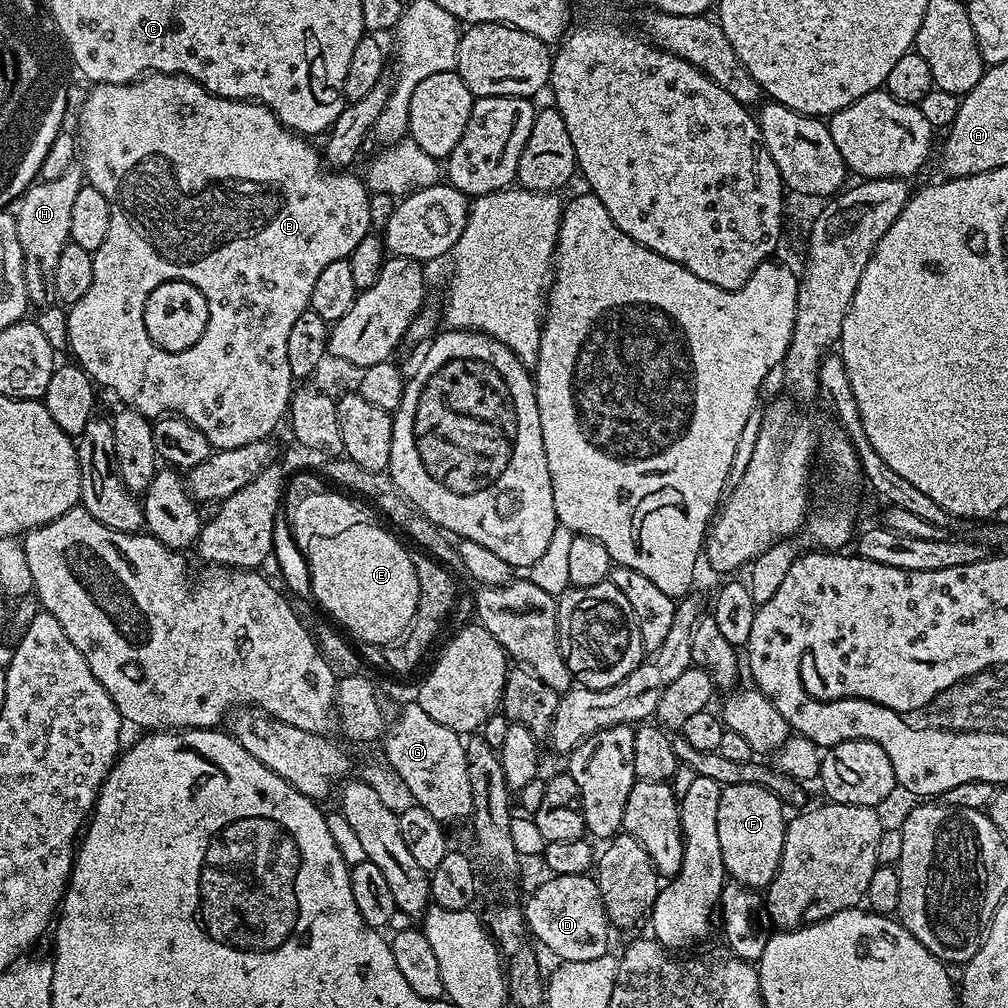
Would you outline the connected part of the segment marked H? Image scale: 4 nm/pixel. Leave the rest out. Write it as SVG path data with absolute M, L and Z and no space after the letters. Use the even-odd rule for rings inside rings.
M74 166L62 174L62 178L33 182L19 197L20 205L14 208L16 225L18 226L18 242L22 242L22 258L24 259L24 277L26 278L26 294L29 305L46 308L57 303L55 294L55 274L63 248L70 241L70 210L74 206L74 197L82 187L82 172Z

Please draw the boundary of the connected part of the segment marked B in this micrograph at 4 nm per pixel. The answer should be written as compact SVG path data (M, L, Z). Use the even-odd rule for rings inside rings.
M154 72L145 74L138 80L133 80L130 84L98 84L91 89L93 92L84 100L84 105L80 108L80 132L78 131L78 144L82 149L82 172L86 177L87 183L94 186L94 190L98 190L106 198L106 202L110 202L110 230L106 234L106 242L102 242L102 246L98 246L98 250L92 253L93 260L93 282L90 283L90 288L86 294L82 295L80 301L71 305L67 309L68 317L68 345L71 359L79 364L80 368L89 378L92 379L101 389L109 388L118 399L121 400L121 405L130 406L136 412L140 412L149 418L159 418L166 415L181 416L186 418L194 426L198 426L198 430L202 430L202 434L206 434L206 438L210 441L213 449L219 450L222 448L237 448L238 446L246 446L250 442L258 442L265 438L271 437L271 432L275 430L276 423L280 419L285 419L286 413L289 411L292 394L294 391L294 381L290 374L290 361L286 355L286 345L290 338L290 330L294 326L294 321L301 316L303 312L309 311L312 303L312 295L314 294L314 282L318 282L318 277L322 275L322 270L326 270L326 266L330 266L330 262L338 262L339 260L347 260L354 251L355 247L368 235L373 227L370 218L370 193L366 187L365 181L360 180L356 176L351 176L353 173L348 170L328 170L326 169L325 161L322 159L321 153L316 152L311 148L309 141L305 137L292 132L285 128L283 122L277 118L270 109L264 104L257 104L250 100L227 100L221 96L215 96L213 92L208 92L198 82L194 82L189 76L171 76L165 72ZM171 280L181 280L182 282L192 283L202 292L206 298L206 305L209 306L209 322L205 333L199 338L194 346L189 349L182 350L180 353L170 353L162 348L150 346L146 332L146 325L143 322L143 310L146 308L146 300L150 297L150 292L155 287L162 285L164 282Z

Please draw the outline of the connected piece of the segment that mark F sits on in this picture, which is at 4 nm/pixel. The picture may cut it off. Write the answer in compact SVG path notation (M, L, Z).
M726 784L721 787L720 793L718 842L722 846L724 871L737 884L757 890L767 889L782 858L786 827L782 802L770 789L757 784Z

